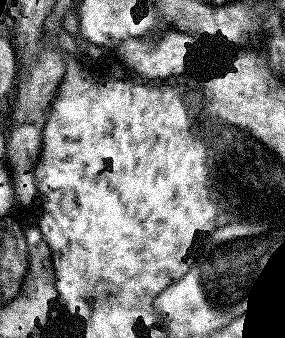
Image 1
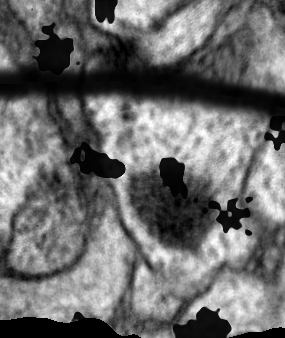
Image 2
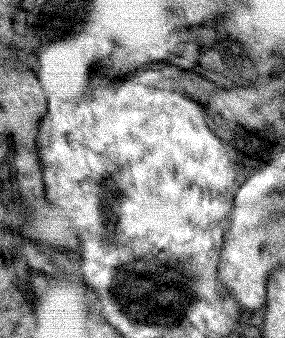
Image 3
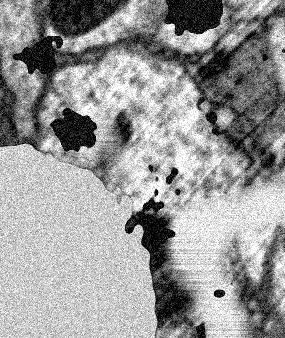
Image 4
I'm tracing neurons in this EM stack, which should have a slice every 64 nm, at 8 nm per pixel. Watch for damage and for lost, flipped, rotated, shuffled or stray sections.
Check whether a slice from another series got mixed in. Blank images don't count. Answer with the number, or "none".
none

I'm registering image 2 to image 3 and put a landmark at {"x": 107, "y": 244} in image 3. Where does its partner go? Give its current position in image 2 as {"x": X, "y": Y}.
{"x": 123, "y": 141}

